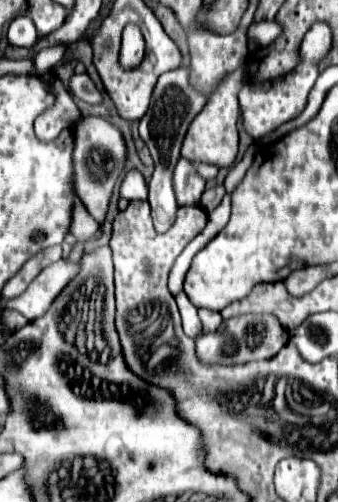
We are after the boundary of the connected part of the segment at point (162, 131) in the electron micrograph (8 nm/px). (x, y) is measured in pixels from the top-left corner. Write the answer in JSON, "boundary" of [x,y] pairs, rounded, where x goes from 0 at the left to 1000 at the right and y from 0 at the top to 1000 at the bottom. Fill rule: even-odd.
{"boundary":[[[533,131],[521,139],[485,143],[450,183],[450,203],[438,223],[414,235],[414,251],[408,251],[408,267],[414,275],[438,287],[444,307],[456,315],[456,347],[450,359],[438,367],[444,375],[444,390],[438,402],[450,410],[450,434],[456,434],[456,454],[467,462],[491,462],[509,442],[515,442],[515,426],[527,418],[527,406],[515,402],[515,375],[509,375],[509,343],[515,331],[533,315],[533,291],[544,279],[544,267],[562,251],[562,243],[580,235],[580,227],[609,211],[615,191],[592,187],[568,163],[562,163],[562,135],[556,131]]]}

